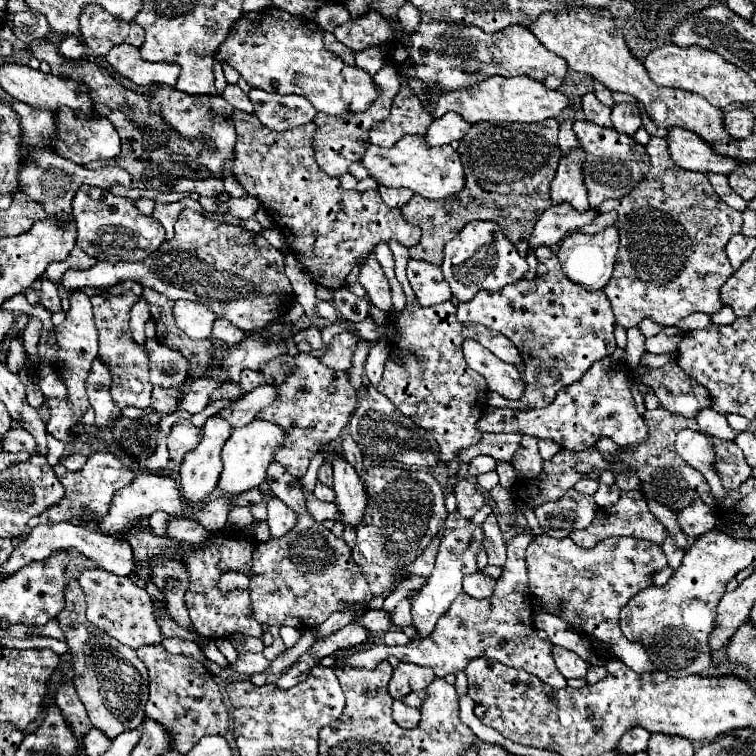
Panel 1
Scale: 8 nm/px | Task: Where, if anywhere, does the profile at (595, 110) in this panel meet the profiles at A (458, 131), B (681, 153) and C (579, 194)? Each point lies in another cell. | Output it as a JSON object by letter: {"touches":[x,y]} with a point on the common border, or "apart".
{"A":"apart","B":"apart","C":"apart"}

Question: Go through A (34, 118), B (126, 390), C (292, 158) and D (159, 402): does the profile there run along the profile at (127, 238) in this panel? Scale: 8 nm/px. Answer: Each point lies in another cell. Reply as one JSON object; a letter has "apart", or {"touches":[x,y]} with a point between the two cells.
{"A":{"touches":[78,191]},"B":"apart","C":"apart","D":"apart"}

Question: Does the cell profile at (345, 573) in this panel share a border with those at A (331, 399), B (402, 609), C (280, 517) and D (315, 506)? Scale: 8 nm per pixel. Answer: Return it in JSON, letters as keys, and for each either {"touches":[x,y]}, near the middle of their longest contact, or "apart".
{"A":{"touches":[286,470]},"B":"apart","C":{"touches":[289,508]},"D":{"touches":[307,508]}}

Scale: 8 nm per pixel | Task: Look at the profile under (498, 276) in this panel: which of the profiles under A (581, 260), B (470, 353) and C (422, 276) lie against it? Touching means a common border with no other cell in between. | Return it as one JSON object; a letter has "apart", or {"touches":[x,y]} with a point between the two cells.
{"A":"apart","B":"apart","C":{"touches":[446,280]}}

